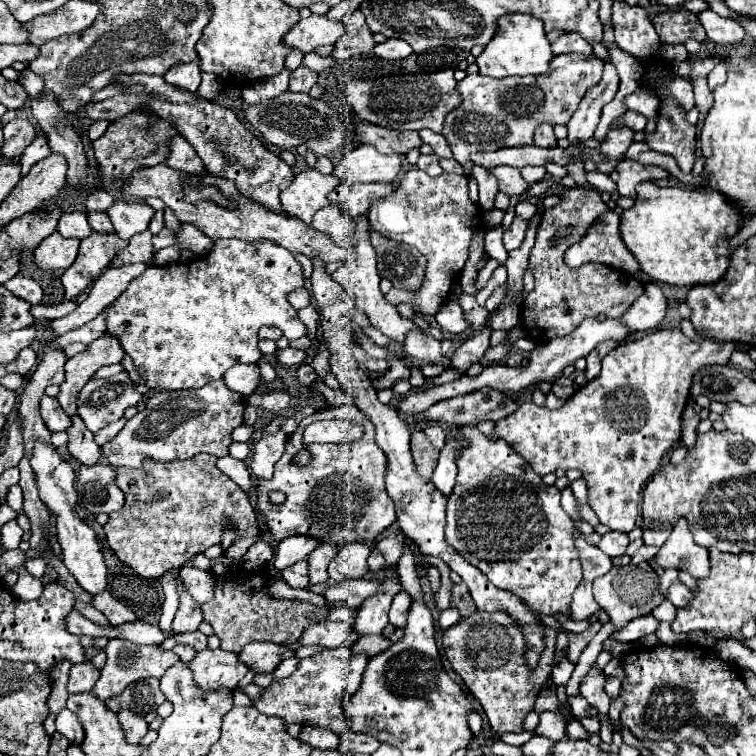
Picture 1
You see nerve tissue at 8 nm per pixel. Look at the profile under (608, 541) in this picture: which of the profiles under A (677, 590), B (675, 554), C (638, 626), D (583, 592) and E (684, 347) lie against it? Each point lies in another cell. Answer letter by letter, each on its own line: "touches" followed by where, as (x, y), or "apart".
A: apart
B: apart
C: apart
D: apart
E: touches (619, 530)

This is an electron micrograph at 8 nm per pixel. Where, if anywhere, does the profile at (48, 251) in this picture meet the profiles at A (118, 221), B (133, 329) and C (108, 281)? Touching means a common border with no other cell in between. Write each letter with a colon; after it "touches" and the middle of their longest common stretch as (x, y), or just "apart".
A: apart
B: apart
C: apart

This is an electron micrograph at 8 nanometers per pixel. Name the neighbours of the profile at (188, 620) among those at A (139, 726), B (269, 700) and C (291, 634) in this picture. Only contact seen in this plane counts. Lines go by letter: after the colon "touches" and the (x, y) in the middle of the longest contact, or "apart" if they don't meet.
A: apart
B: apart
C: touches (202, 613)

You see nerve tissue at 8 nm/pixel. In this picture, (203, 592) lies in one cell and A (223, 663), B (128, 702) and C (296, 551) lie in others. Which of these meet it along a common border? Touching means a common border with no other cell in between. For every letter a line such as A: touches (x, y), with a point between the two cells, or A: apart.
A: apart
B: apart
C: apart

